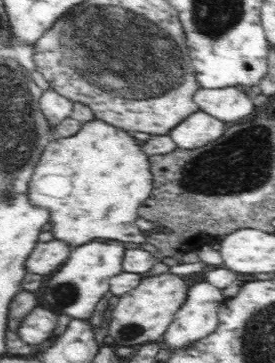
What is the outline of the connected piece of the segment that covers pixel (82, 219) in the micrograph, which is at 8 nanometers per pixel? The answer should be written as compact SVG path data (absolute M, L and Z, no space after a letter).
M93 118L82 123L79 132L73 136L60 137L47 144L31 175L28 197L32 205L46 208L50 212L53 238L70 244L72 248L99 238L143 244L147 242L147 237L137 228L135 220L139 206L150 196L153 178L150 158L143 153L136 138L121 128Z

